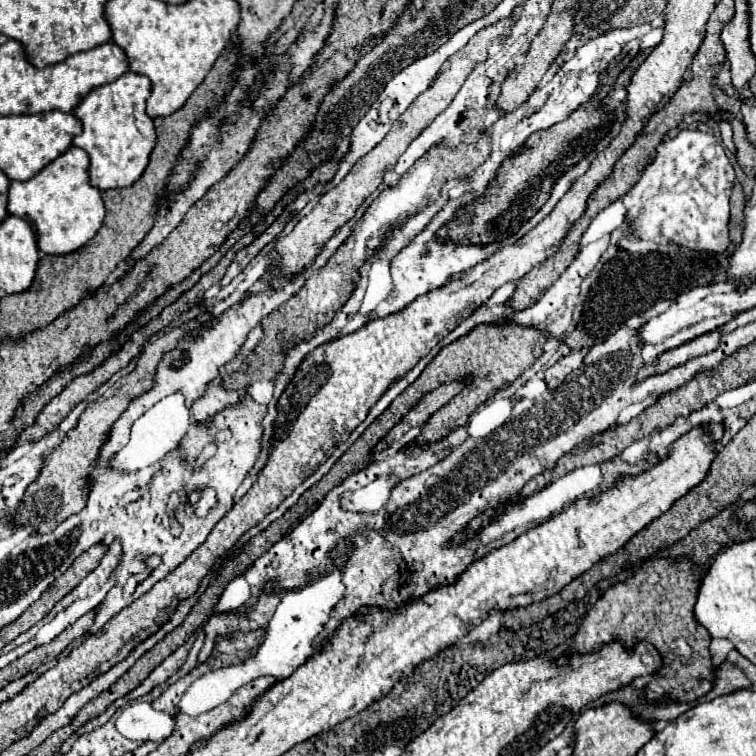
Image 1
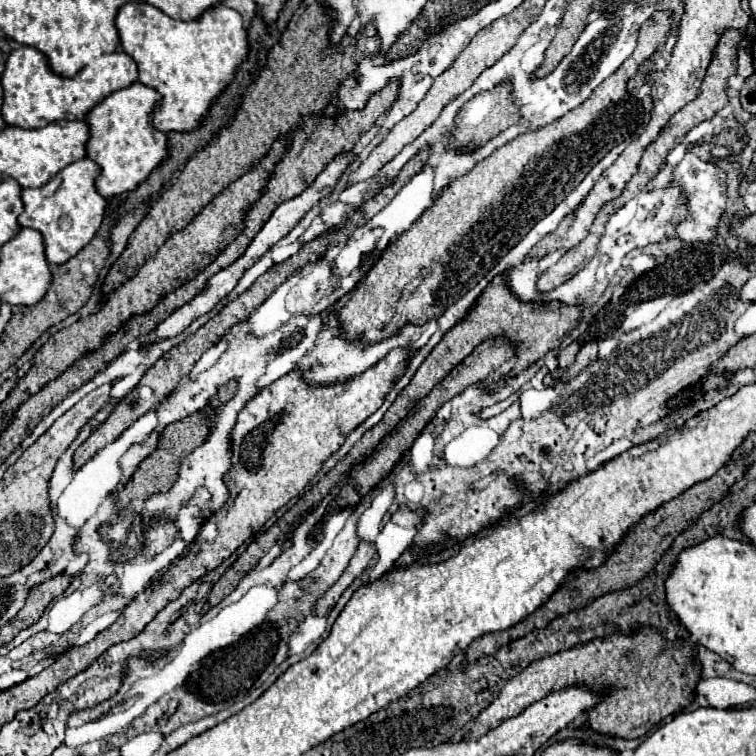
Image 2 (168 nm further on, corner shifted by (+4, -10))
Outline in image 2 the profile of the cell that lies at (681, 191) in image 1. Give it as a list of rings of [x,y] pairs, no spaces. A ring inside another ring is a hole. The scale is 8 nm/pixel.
[[[687,153],[685,159],[673,169],[673,183],[681,187],[681,193],[685,195],[685,207],[687,207],[687,217],[675,223],[675,233],[677,239],[685,243],[713,243],[717,233],[717,223],[721,215],[725,213],[727,207],[727,175],[725,171],[717,165],[717,155],[709,161],[701,161],[697,155]]]

